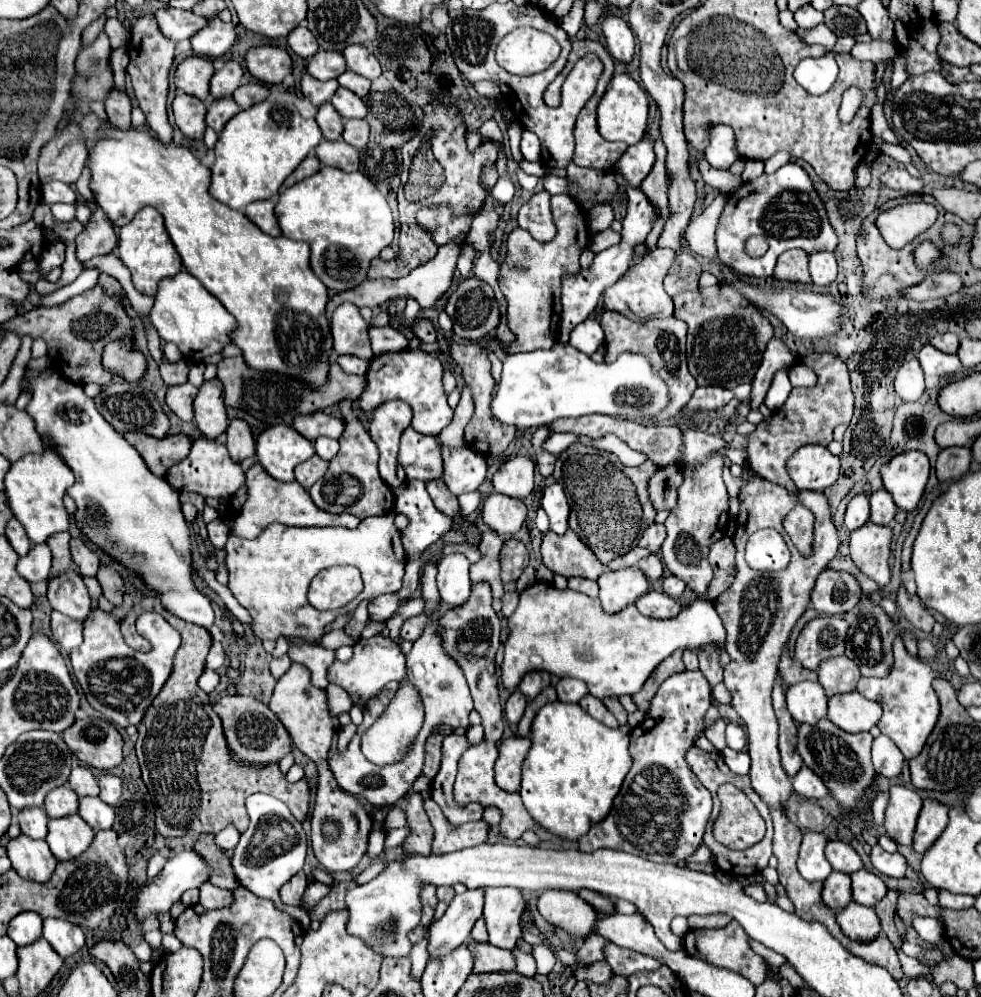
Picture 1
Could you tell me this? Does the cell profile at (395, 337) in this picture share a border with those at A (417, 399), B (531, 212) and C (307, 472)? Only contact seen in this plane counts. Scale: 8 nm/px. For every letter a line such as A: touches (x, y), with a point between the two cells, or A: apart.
A: touches (389, 352)
B: apart
C: apart

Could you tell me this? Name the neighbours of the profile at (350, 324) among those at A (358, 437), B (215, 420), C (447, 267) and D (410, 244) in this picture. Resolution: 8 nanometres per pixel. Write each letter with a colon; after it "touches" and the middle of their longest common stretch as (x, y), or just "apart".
A: apart
B: apart
C: touches (341, 305)
D: apart

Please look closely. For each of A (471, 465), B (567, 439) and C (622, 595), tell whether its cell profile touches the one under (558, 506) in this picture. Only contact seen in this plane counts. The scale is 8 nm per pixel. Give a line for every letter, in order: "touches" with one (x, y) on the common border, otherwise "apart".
A: apart
B: apart
C: apart

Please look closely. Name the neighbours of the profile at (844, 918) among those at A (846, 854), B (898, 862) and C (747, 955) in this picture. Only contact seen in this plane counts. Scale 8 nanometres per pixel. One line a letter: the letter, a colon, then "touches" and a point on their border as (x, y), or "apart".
A: apart
B: apart
C: apart

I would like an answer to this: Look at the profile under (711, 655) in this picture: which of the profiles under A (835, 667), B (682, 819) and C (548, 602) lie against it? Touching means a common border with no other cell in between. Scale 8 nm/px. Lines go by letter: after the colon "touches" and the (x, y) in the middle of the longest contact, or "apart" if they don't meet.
A: apart
B: touches (705, 678)
C: touches (718, 654)

